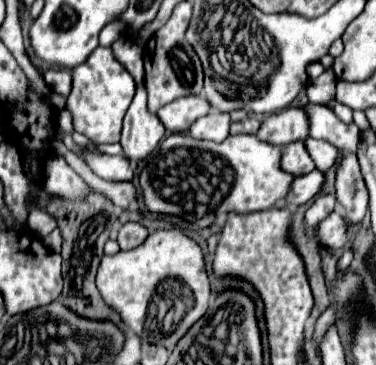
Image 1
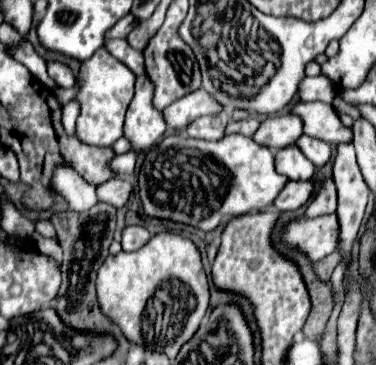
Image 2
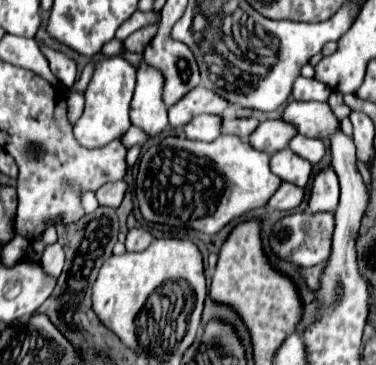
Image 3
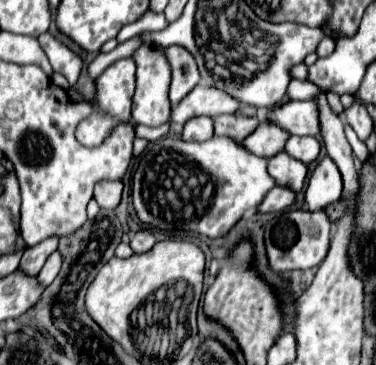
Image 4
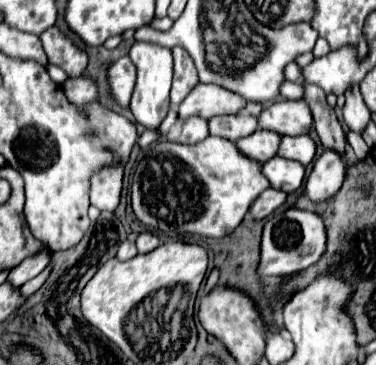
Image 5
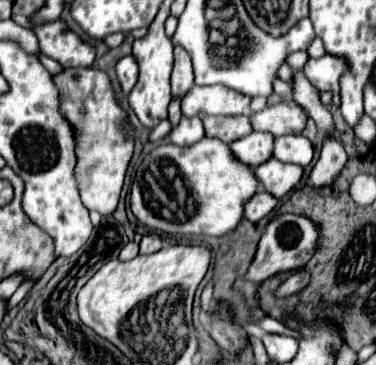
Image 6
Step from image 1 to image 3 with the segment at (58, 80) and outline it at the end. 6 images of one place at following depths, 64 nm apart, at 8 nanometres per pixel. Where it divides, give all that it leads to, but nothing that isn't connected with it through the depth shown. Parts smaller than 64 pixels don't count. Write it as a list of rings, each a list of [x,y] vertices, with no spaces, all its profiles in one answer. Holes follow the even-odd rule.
[[[40,42],[40,48],[42,48],[46,60],[50,62],[50,68],[52,68],[54,76],[56,76],[64,86],[70,88],[70,86],[74,84],[74,80],[76,80],[76,62],[74,62],[72,58],[68,58],[64,52],[54,50],[54,48],[50,48],[50,46],[46,46],[46,44],[42,44],[42,42]]]

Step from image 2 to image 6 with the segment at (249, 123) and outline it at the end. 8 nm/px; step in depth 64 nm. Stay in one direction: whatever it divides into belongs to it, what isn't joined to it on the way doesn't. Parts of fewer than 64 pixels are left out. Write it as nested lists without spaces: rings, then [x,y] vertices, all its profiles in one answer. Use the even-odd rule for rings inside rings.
[[[206,116],[202,124],[208,138],[218,138],[224,144],[230,144],[252,132],[248,116]]]

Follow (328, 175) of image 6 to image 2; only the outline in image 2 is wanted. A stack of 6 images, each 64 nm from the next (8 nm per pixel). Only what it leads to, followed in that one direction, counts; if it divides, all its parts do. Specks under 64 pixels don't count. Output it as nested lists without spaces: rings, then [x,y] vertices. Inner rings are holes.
[[[332,176],[322,180],[322,188],[316,192],[314,200],[306,208],[306,216],[316,218],[322,214],[330,214],[330,212],[336,212],[336,186],[334,186]]]

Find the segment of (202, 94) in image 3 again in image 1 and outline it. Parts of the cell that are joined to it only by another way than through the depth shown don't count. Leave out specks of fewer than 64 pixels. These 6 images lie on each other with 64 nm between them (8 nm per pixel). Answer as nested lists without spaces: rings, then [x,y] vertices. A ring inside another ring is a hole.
[[[190,94],[178,98],[158,110],[160,122],[170,132],[186,132],[194,120],[210,112],[210,102],[202,94]]]

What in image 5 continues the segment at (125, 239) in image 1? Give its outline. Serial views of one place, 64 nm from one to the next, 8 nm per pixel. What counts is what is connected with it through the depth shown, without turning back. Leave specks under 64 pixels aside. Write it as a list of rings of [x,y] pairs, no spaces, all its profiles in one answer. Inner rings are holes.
[[[142,232],[138,236],[138,240],[136,240],[136,246],[138,246],[138,252],[140,254],[146,254],[146,252],[152,252],[154,248],[158,248],[160,246],[160,240],[152,232]]]

